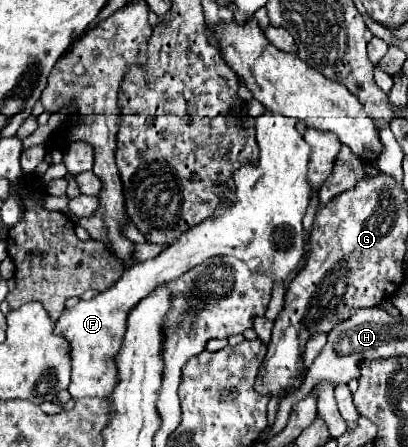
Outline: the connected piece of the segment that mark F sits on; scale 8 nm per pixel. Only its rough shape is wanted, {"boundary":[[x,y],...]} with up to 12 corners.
{"boundary":[[256,117],[260,157],[222,205],[116,285],[64,309],[74,401],[106,397],[128,311],[232,255],[284,283],[306,255],[310,145]]}

